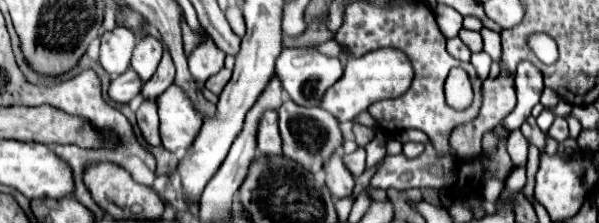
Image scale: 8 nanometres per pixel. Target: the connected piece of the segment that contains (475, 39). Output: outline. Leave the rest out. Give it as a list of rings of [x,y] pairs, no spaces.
[[[462,28],[458,36],[460,36],[460,40],[462,40],[472,52],[480,52],[480,50],[482,50],[482,36],[480,36],[480,32],[472,32],[472,30]]]

